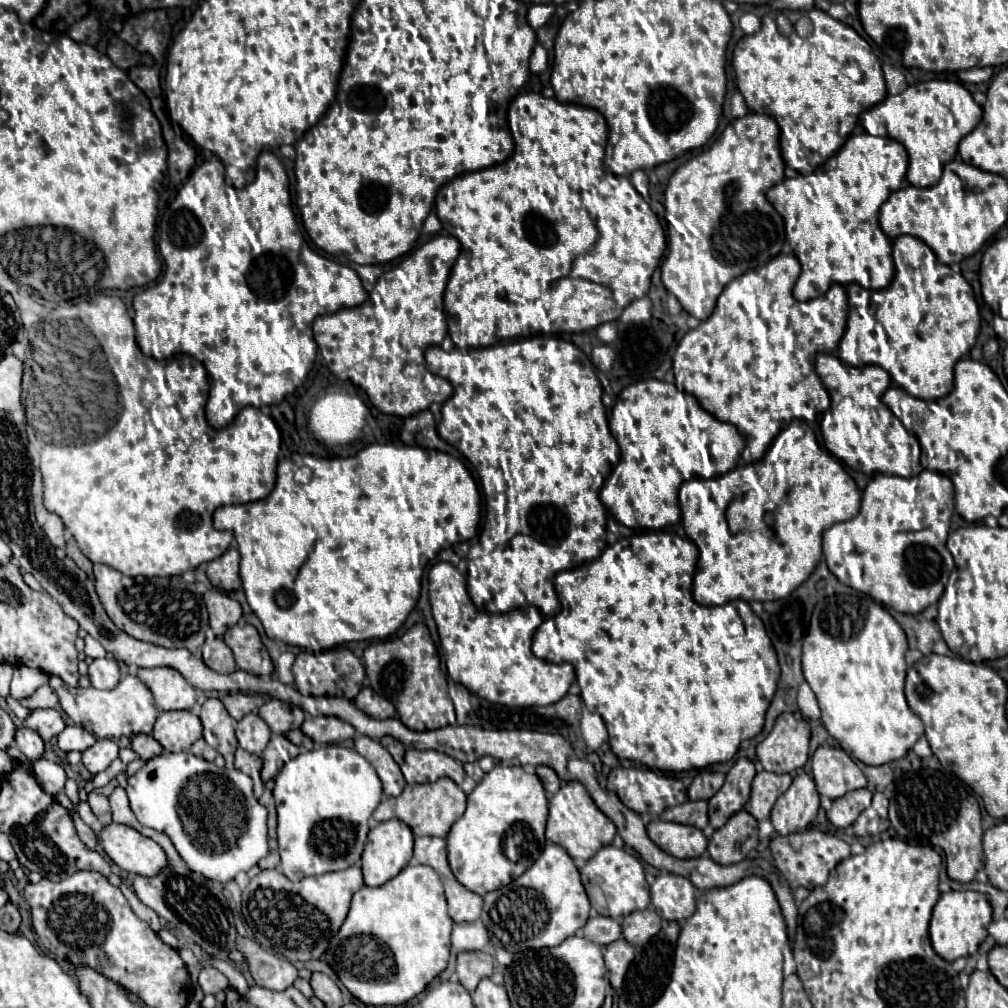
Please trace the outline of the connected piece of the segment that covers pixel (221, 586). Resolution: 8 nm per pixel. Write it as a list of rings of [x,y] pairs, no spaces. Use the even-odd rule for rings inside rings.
[[[229,548],[225,554],[211,560],[207,564],[207,578],[217,590],[223,590],[223,592],[239,590],[241,588],[239,552],[235,548]]]

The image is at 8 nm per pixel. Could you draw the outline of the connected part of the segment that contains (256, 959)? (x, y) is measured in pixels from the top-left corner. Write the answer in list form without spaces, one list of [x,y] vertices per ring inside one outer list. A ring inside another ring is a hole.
[[[237,938],[237,948],[247,956],[247,964],[253,980],[269,990],[287,990],[297,980],[297,968],[287,960],[271,952],[265,952],[251,938]]]

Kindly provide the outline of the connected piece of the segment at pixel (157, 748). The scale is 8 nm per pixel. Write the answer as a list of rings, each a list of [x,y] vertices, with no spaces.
[[[137,734],[131,738],[131,748],[139,754],[141,760],[151,760],[163,754],[163,746],[149,734]]]

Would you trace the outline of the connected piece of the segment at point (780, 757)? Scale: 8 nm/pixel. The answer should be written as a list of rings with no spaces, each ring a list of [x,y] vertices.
[[[785,712],[775,720],[769,736],[757,744],[757,758],[767,772],[785,774],[803,768],[809,756],[809,724]]]

